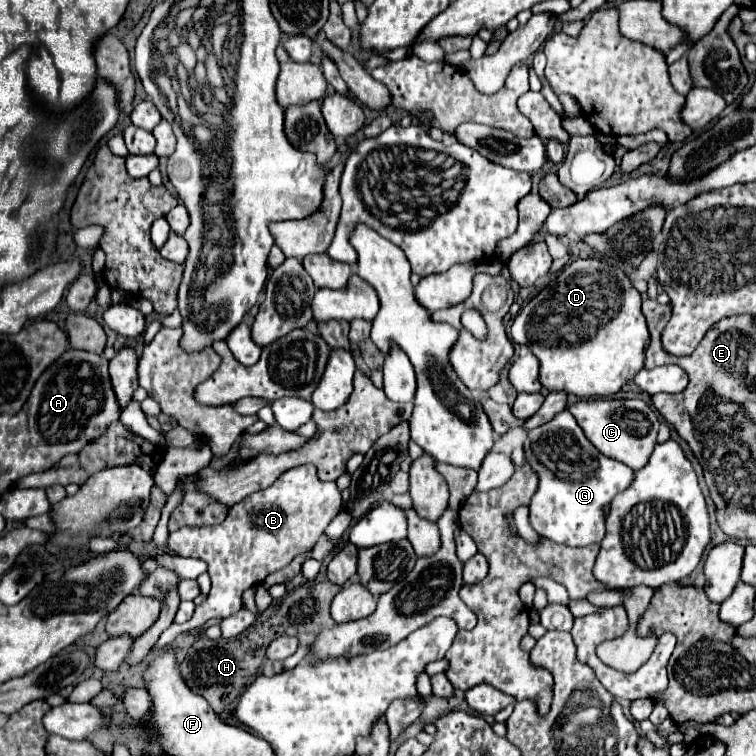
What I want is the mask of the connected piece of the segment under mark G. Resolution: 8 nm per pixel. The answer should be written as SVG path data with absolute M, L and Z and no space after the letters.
M569 410L559 412L551 422L527 432L525 440L525 458L533 472L539 476L539 486L535 496L531 498L531 510L529 510L529 524L531 528L557 544L565 546L587 546L587 544L599 544L605 536L605 508L611 504L611 500L627 490L631 486L635 472L625 466L619 460L603 456L583 434L581 426L573 418Z

